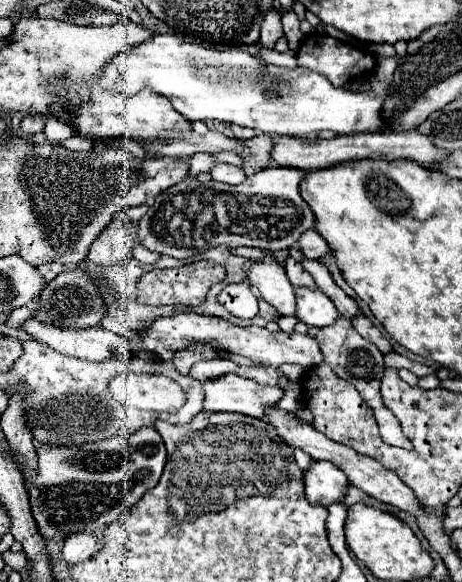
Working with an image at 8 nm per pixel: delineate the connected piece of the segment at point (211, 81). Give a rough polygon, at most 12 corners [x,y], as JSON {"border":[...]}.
{"border":[[155,35],[101,83],[165,95],[189,121],[275,135],[377,133],[397,57],[371,91]]}

